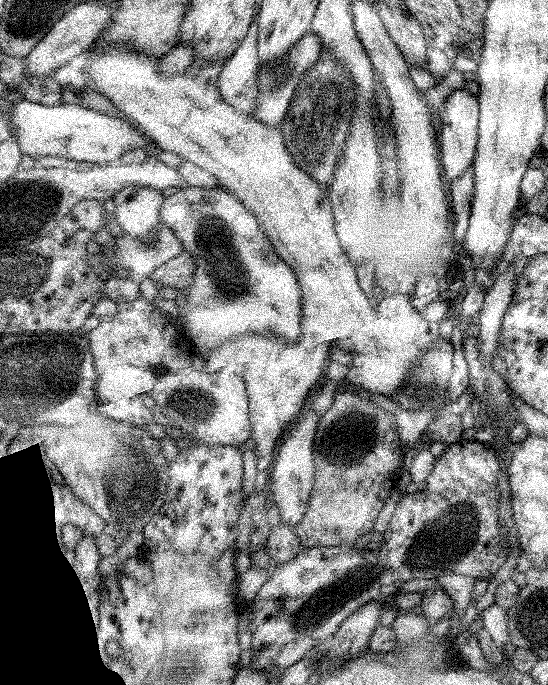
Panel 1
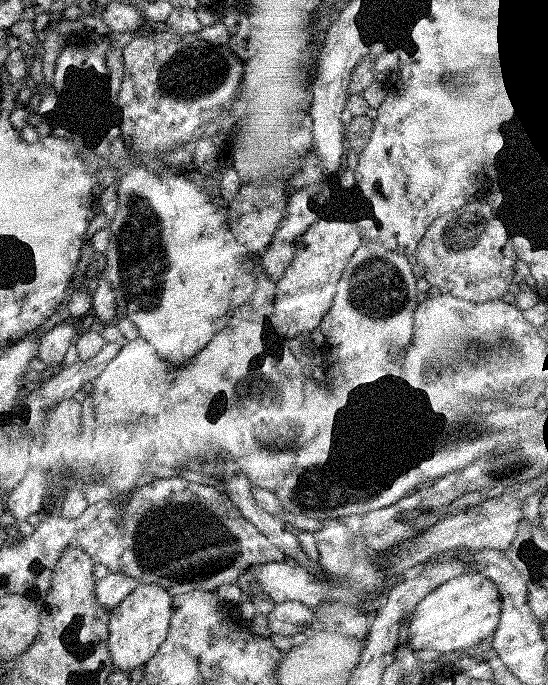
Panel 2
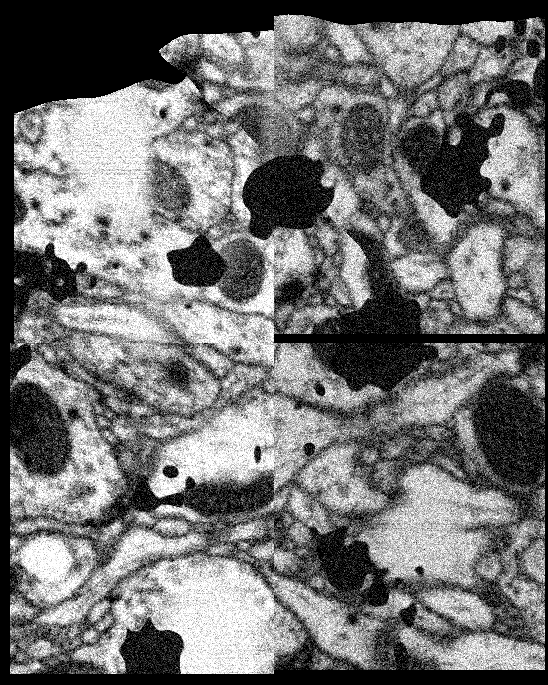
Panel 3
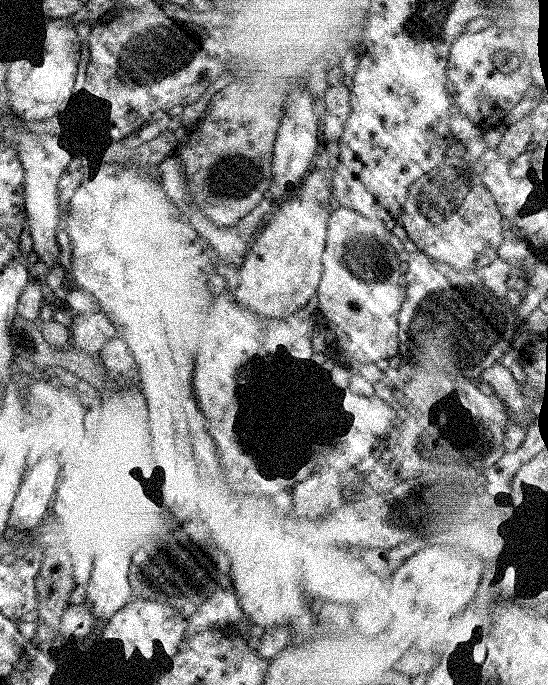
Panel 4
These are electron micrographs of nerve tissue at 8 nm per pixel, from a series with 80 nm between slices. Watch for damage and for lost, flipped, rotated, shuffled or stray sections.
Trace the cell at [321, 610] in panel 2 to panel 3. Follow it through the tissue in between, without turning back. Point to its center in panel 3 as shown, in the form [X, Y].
[517, 251]

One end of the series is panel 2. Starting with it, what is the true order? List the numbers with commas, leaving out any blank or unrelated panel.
2, 3, 4, 1

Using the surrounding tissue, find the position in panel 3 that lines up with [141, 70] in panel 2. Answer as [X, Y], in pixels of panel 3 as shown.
[34, 493]

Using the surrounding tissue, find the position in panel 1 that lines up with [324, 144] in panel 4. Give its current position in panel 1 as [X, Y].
[263, 499]

